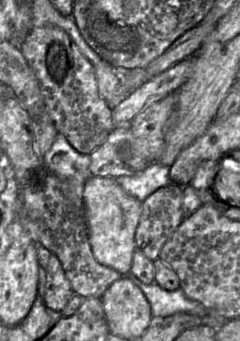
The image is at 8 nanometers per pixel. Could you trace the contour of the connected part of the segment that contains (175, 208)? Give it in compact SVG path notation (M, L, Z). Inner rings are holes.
M171 182L159 188L142 202L135 231L136 249L151 261L159 259L163 245L183 219L183 186Z

